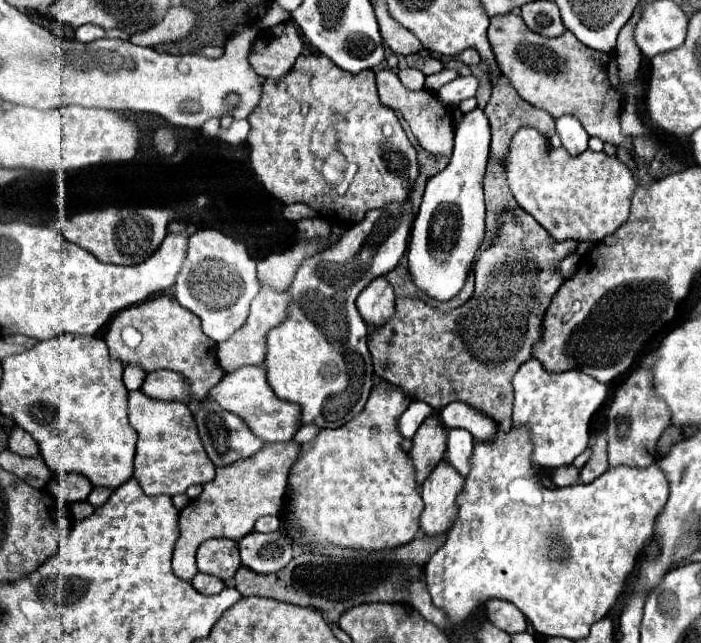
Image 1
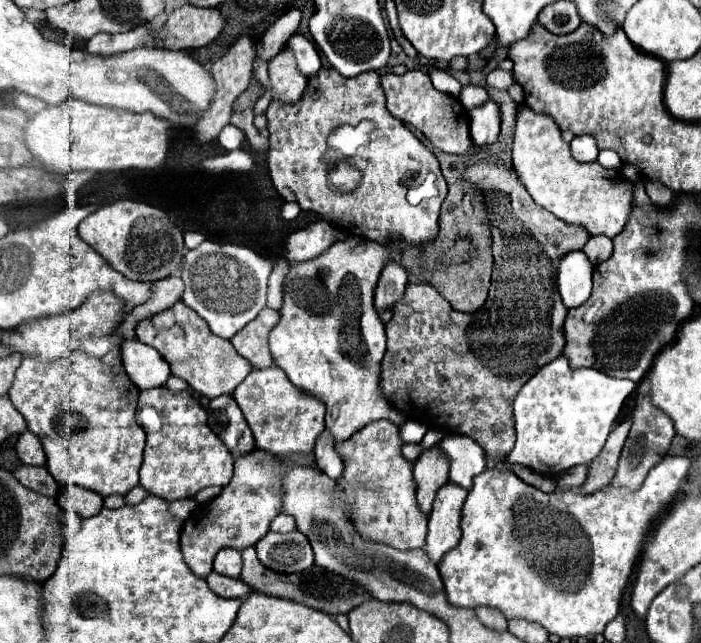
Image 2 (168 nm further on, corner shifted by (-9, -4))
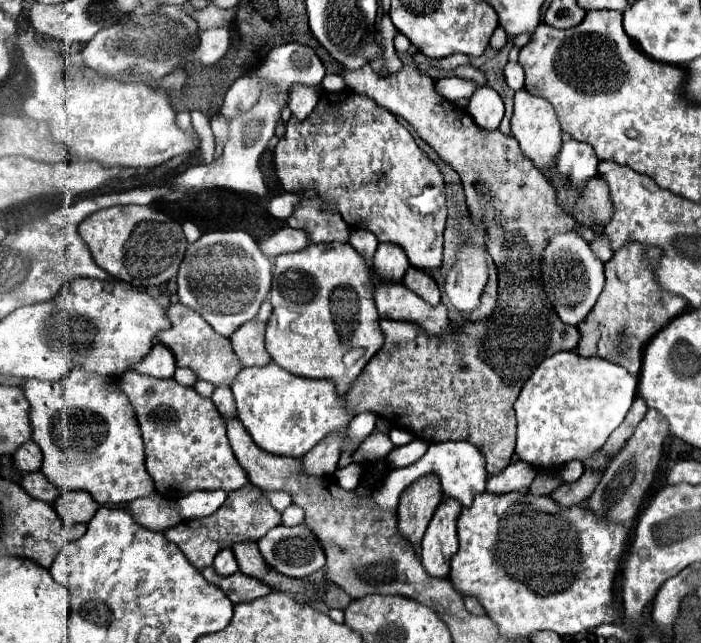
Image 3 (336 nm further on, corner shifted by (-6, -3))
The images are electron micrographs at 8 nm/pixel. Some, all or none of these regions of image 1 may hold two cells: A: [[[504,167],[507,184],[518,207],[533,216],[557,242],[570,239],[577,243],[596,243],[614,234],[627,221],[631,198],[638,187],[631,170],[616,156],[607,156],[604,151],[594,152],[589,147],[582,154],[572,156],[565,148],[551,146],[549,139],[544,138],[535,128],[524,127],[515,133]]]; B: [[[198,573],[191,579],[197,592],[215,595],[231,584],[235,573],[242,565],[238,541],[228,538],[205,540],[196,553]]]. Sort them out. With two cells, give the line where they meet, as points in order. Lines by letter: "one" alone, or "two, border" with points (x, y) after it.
A: one
B: two, border (198, 573), (214, 575), (226, 584)

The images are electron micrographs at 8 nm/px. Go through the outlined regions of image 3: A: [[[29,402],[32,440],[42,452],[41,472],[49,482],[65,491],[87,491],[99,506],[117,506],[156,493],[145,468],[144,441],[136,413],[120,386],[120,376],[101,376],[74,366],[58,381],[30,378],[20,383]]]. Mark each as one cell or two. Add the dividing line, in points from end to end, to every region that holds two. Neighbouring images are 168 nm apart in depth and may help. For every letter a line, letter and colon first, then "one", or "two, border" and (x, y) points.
A: one

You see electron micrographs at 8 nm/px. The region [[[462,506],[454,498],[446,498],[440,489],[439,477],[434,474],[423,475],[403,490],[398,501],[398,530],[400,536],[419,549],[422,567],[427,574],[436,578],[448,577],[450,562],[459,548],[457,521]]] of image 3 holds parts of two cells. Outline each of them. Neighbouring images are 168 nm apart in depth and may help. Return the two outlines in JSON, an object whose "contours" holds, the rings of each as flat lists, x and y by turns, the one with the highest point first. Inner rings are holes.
{"contours":[[[434,474,423,475,403,490,394,513,398,517,400,536,412,547,420,548,427,526,443,498,439,477]],[[443,498,423,535,419,554,422,567,436,578,448,577,450,562,459,548,457,521,462,506,454,498]]]}

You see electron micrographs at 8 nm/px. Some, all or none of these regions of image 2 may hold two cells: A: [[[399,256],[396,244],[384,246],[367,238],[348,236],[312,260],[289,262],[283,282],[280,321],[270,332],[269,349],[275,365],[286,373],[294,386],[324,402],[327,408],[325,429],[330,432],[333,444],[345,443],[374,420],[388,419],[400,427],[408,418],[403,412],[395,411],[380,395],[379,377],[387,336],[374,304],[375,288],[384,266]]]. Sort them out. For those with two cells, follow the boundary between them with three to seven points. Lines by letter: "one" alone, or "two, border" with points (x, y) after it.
A: one

